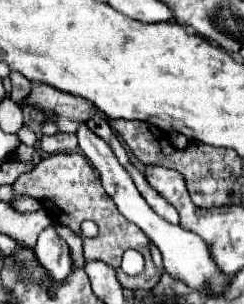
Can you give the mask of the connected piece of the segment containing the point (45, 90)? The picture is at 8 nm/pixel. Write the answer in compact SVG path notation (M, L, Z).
M33 85L25 103L41 107L47 115L55 115L59 121L59 129L63 133L71 133L71 135L77 133L77 127L81 123L87 123L95 113L101 113L87 99L73 97L69 93L53 89L49 85Z

